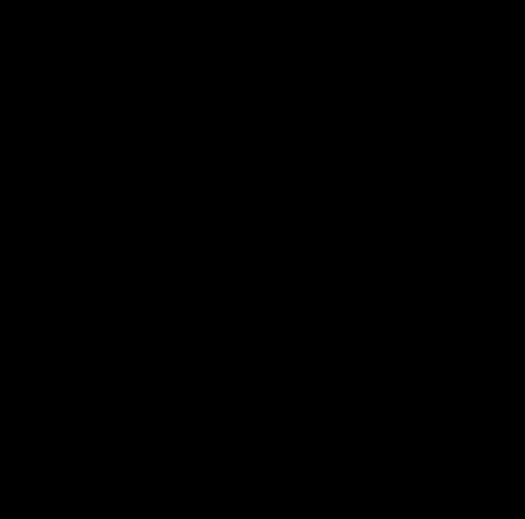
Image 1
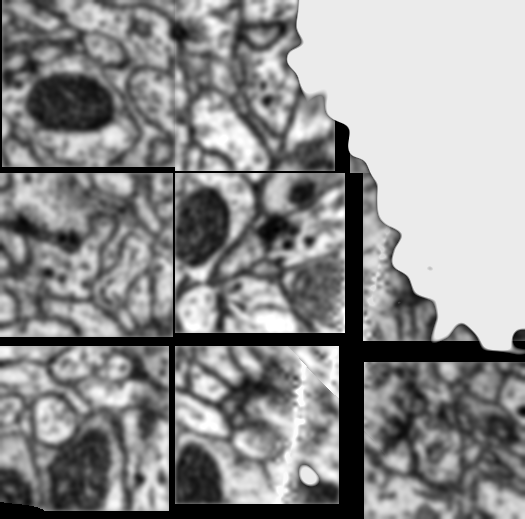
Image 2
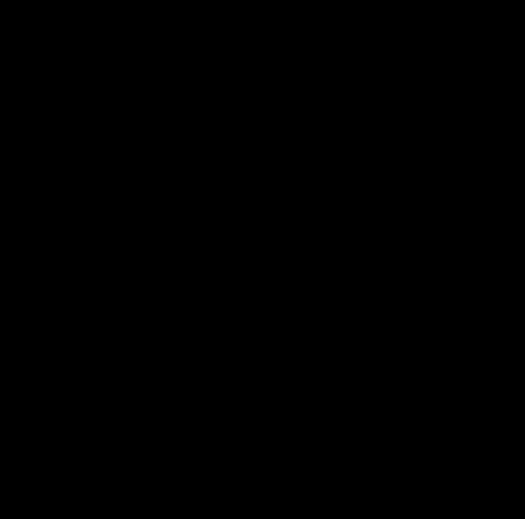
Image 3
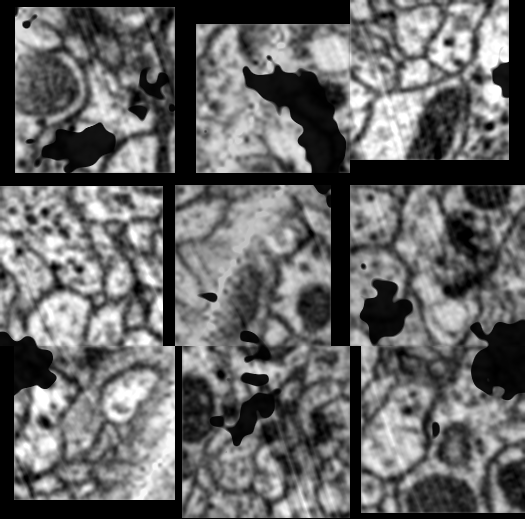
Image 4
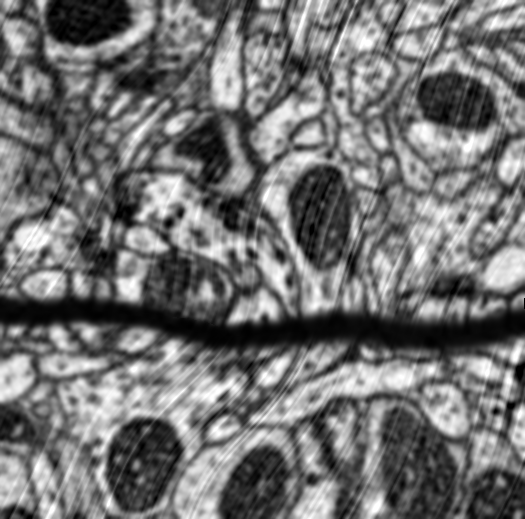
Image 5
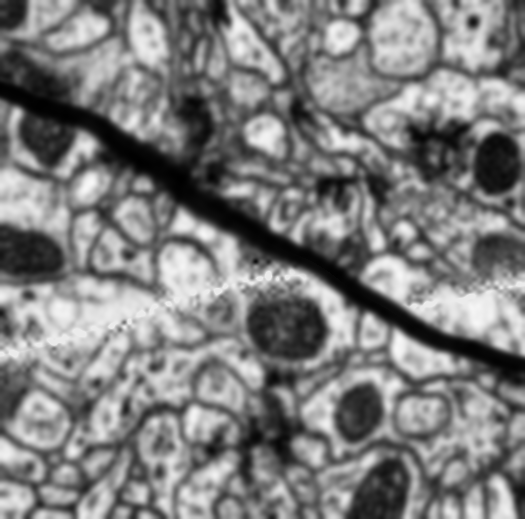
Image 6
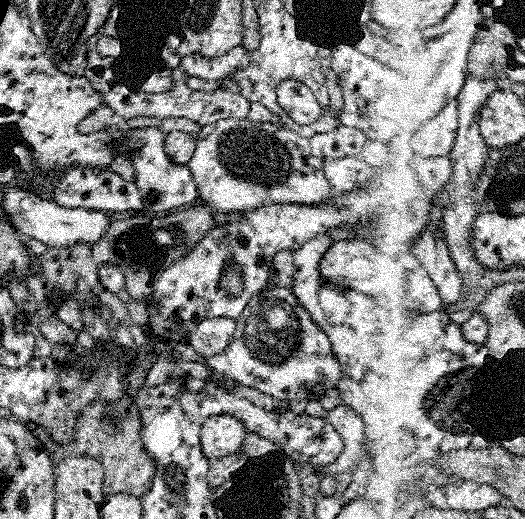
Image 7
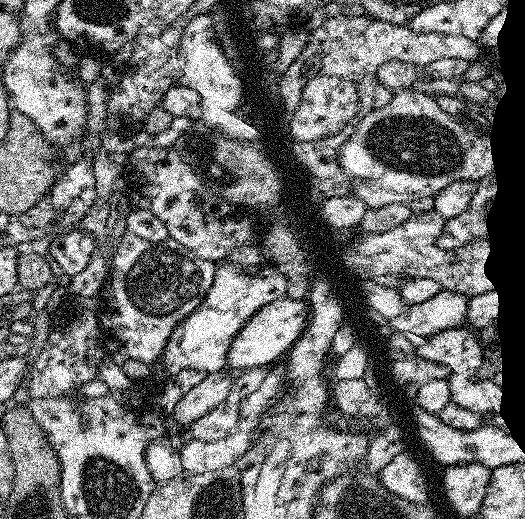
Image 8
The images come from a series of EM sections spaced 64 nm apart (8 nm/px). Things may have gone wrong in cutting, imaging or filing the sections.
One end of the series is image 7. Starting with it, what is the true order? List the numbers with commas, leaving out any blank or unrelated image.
7, 5, 2, 8, 6, 4

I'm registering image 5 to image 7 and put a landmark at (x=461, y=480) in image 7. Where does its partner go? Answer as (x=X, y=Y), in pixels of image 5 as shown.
(x=62, y=499)

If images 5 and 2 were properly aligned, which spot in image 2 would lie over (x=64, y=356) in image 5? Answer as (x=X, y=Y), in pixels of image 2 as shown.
(x=456, y=483)

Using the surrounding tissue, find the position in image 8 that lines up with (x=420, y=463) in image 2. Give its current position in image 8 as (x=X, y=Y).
(x=82, y=364)

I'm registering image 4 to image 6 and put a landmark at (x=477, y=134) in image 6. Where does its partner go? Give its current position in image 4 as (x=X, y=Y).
(x=458, y=211)

